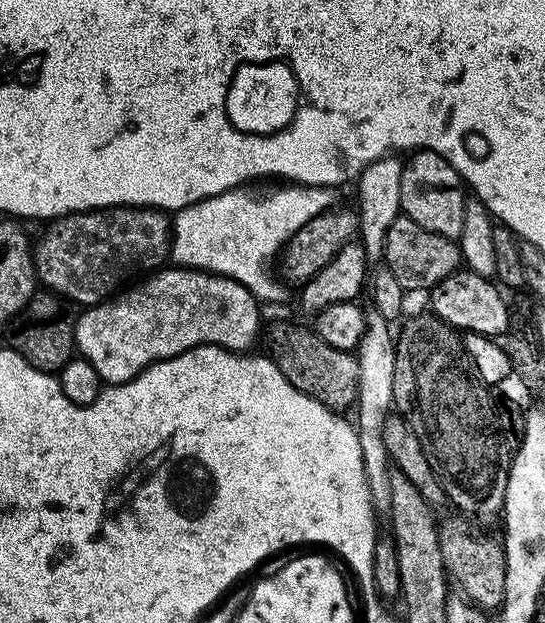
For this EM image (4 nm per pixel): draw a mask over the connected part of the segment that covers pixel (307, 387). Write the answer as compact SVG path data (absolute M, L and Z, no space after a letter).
M274 322L264 338L270 341L269 357L284 372L284 376L305 394L318 398L339 412L345 406L353 407L358 396L358 359L349 350L332 348L309 325L297 326L294 322Z

